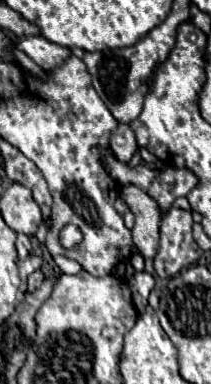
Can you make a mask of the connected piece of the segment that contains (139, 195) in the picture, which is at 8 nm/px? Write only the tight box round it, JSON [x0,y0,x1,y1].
[121,185,161,259]

